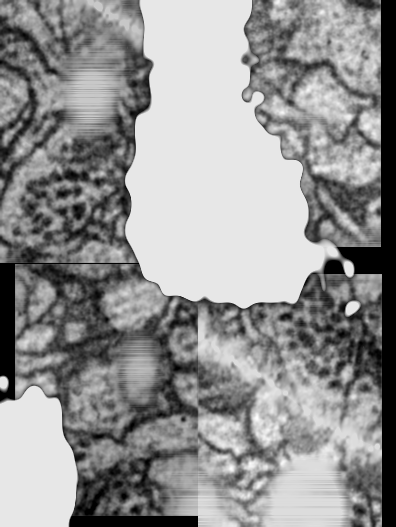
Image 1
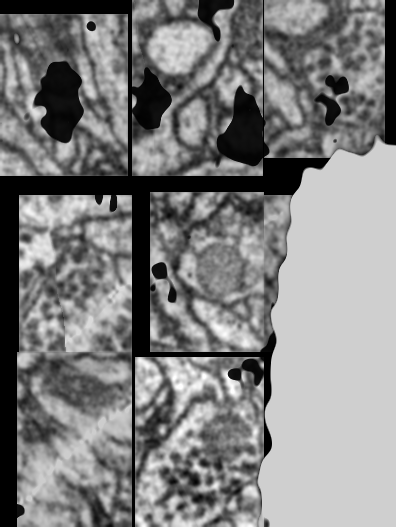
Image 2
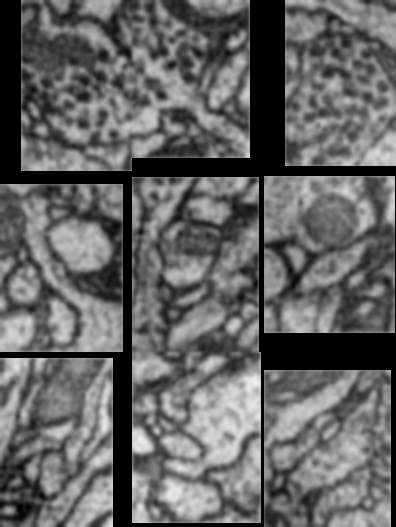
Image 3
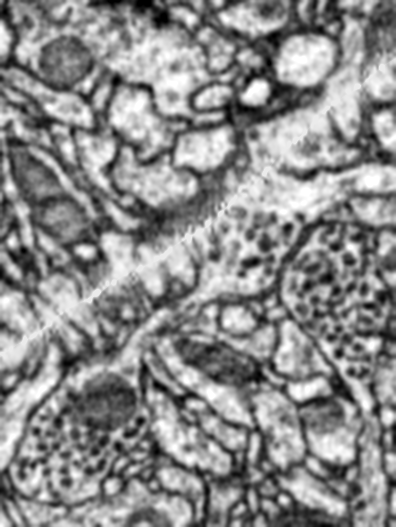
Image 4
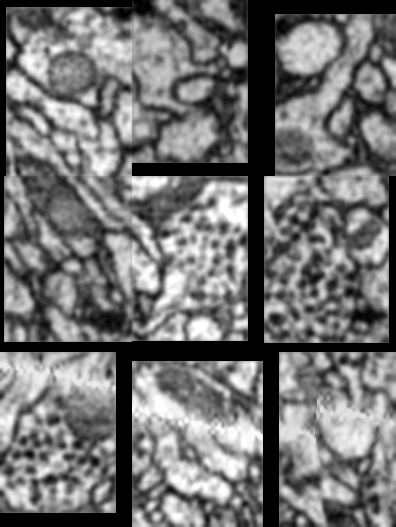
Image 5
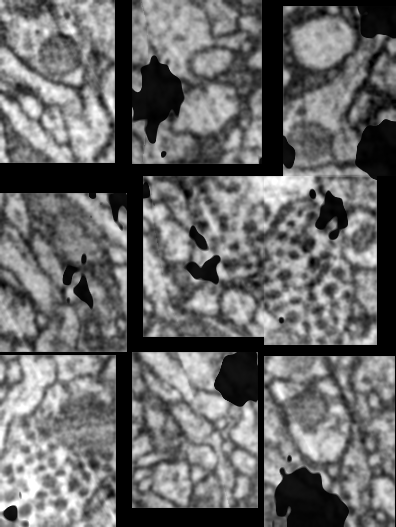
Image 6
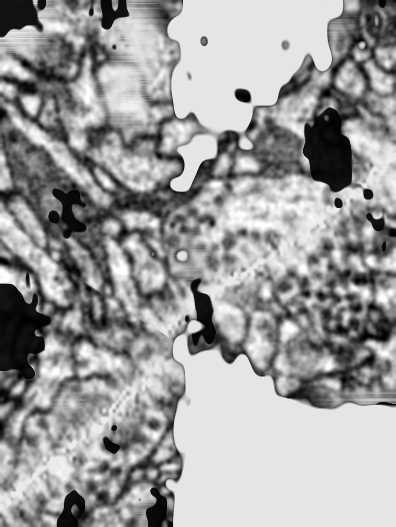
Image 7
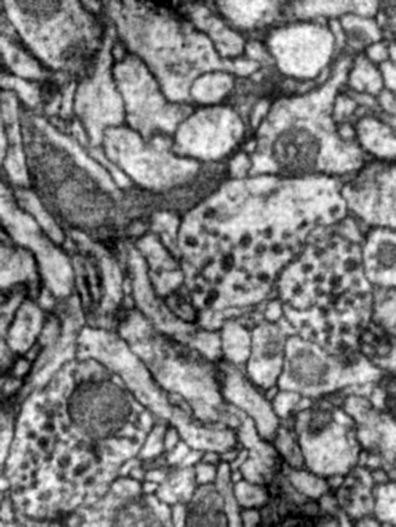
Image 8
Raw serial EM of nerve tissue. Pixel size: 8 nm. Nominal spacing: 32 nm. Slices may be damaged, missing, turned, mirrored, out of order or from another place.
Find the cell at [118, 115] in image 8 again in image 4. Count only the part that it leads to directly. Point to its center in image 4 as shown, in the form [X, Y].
[97, 152]

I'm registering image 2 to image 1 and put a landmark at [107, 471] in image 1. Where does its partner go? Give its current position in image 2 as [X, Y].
[48, 266]

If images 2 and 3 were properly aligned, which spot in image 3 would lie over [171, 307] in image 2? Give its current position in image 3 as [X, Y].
[379, 257]

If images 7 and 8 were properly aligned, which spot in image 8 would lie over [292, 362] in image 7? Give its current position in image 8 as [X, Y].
[294, 378]

